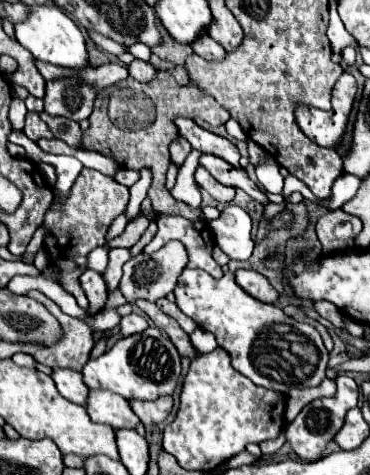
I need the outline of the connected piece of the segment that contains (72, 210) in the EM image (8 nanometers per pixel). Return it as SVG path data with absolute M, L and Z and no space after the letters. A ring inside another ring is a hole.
M83 168L79 178L75 180L71 188L71 196L65 204L58 205L57 197L47 210L45 216L45 226L47 226L47 236L45 236L45 250L51 256L51 262L61 270L61 286L71 292L81 308L89 308L89 302L79 286L79 274L85 270L85 256L97 246L105 244L105 234L111 226L111 222L123 214L125 206L129 202L129 188L119 184L117 180L99 174L97 170Z

